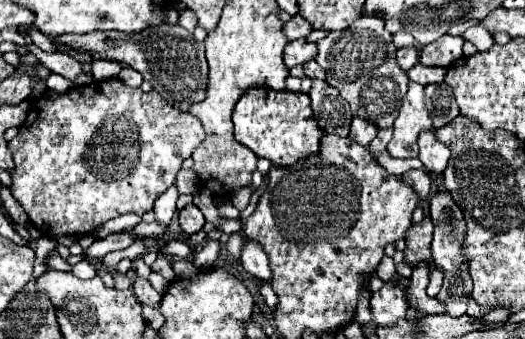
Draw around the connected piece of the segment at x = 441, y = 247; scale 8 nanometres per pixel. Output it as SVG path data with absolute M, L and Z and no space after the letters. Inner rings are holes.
M436 193L430 199L430 219L434 223L434 239L432 239L432 259L438 269L444 271L444 285L436 299L440 303L446 303L446 315L450 317L460 317L466 313L468 301L470 301L470 289L472 289L472 279L470 271L466 267L466 259L462 259L462 243L466 239L466 221L458 205L452 201L452 197L444 193Z

